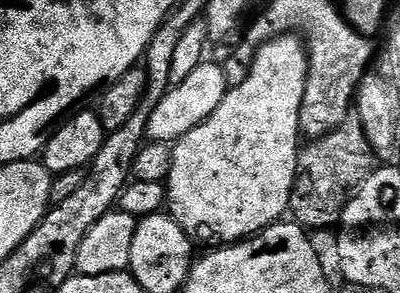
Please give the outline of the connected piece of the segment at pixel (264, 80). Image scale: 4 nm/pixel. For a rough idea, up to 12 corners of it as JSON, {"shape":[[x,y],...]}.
{"shape":[[302,37],[174,143],[166,213],[230,246],[280,221],[299,171]]}

